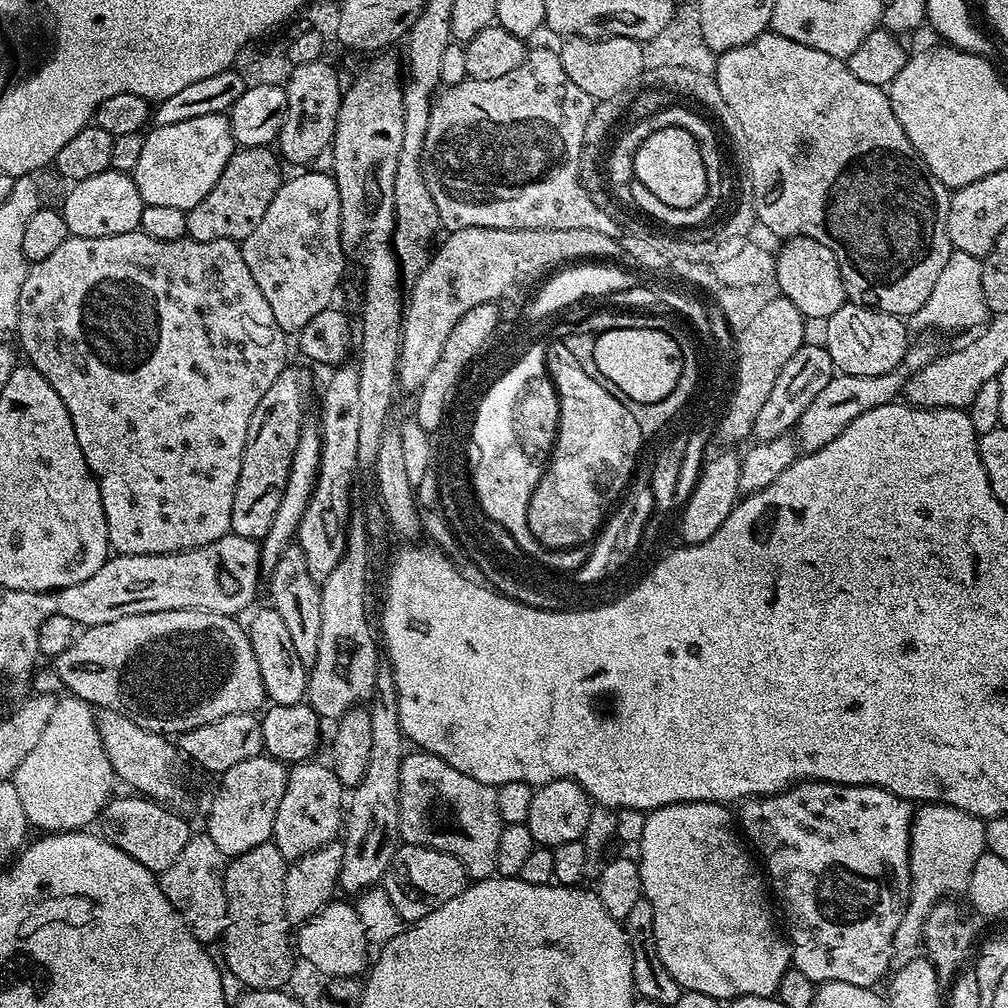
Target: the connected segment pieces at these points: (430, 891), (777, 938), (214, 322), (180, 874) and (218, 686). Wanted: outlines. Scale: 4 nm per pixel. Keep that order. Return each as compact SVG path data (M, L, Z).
M401 843L386 870L382 887L390 894L390 902L394 902L394 910L398 910L400 917L405 922L415 922L430 914L430 910L438 910L442 902L450 902L450 898L462 894L469 883L469 874L458 858L442 850Z
M703 800L662 806L647 813L638 845L642 896L654 910L658 958L662 958L666 970L670 970L681 989L710 994L710 998L721 1002L731 1002L740 996L775 997L780 991L782 974L786 974L792 963L792 950L785 933L778 927L777 917L776 920L772 917L773 905L766 891L765 877L742 843L734 827L733 813L731 816L728 811L723 804Z
M137 230L137 231L135 231L135 232L133 232L133 233L131 233L131 232L127 232L127 233L126 233L126 234L114 234L114 235L113 235L113 236L103 236L103 237L102 237L102 238L82 238L82 237L81 237L81 236L73 236L73 235L69 235L69 237L68 237L68 239L66 239L66 240L64 240L64 241L63 241L63 242L62 242L62 246L58 246L58 250L54 250L54 254L50 254L50 258L42 258L42 259L41 259L41 260L38 260L38 261L35 261L35 263L33 263L33 264L32 264L32 265L31 265L31 267L29 267L29 269L28 269L28 273L27 273L27 274L26 274L26 282L22 282L22 294L21 294L21 295L20 295L20 297L19 297L19 298L18 298L18 322L17 322L17 323L16 323L16 327L15 327L15 329L14 329L14 332L15 332L15 335L17 335L17 334L18 334L18 335L20 335L20 344L21 344L21 345L20 345L20 344L19 344L19 347L20 347L20 348L21 348L21 349L22 349L22 352L23 352L23 348L22 348L22 347L24 347L24 352L25 352L25 354L26 354L26 355L28 355L28 360L27 360L27 363L28 363L28 364L29 364L29 365L31 365L31 367L34 367L34 368L36 368L36 369L37 369L37 370L38 370L38 374L42 374L42 378L46 378L46 382L50 382L50 386L54 386L54 390L55 390L55 391L56 391L56 393L58 393L58 394L59 394L59 396L60 396L60 397L61 397L61 398L62 398L62 402L63 402L63 403L64 403L64 405L65 405L65 406L66 406L66 410L67 410L67 411L68 411L68 413L69 413L69 414L70 414L70 422L71 422L71 423L72 423L72 425L73 425L73 426L74 426L74 434L75 434L75 435L76 435L76 437L77 437L77 438L78 438L78 446L82 446L82 454L83 454L83 455L84 455L84 457L85 457L85 458L86 458L86 462L87 462L87 463L88 463L88 468L89 468L89 469L90 469L90 471L91 471L91 472L92 472L92 473L94 473L94 475L95 475L95 478L96 478L96 481L97 481L97 482L99 482L99 483L100 483L100 493L101 493L101 494L102 494L102 510L103 510L103 511L104 511L104 513L105 513L105 514L106 514L106 526L107 526L107 527L108 527L108 543L109 543L109 545L110 545L110 548L111 548L111 551L112 551L112 552L113 552L113 553L116 553L116 554L119 554L119 555L122 555L122 556L137 556L137 555L138 555L138 554L170 554L170 553L171 553L171 552L185 552L185 551L186 551L186 550L190 550L190 549L191 549L191 548L201 548L201 547L202 547L202 546L206 546L206 545L207 545L207 544L209 544L209 543L210 543L210 542L214 542L214 541L215 541L215 540L217 540L217 539L218 539L218 538L222 538L222 537L223 537L223 536L226 536L226 535L229 535L229 533L231 533L231 531L232 531L232 523L231 523L231 522L230 522L230 510L234 510L234 490L235 490L235 489L236 489L236 487L237 487L237 486L238 486L238 474L239 474L239 473L240 473L240 471L241 471L241 470L242 470L242 450L243 450L243 449L244 449L244 447L245 447L245 446L246 446L246 430L247 430L247 429L248 429L248 427L249 427L249 426L250 426L250 418L251 418L251 417L252 417L252 415L253 415L253 414L254 414L254 410L255 410L255 409L256 409L256 408L257 408L257 407L258 407L258 402L262 402L262 394L266 394L266 390L270 390L270 386L271 386L271 385L272 385L272 383L274 383L274 378L278 378L278 374L282 374L282 370L283 370L283 369L284 369L284 368L285 368L285 366L286 366L286 365L287 365L287 364L288 364L288 363L289 363L289 360L288 360L288 340L289 340L289 337L288 337L288 336L287 336L287 335L286 335L286 334L285 334L285 332L283 332L283 330L282 330L282 329L281 329L281 328L280 328L280 327L279 327L279 326L278 326L278 322L274 322L274 310L270 310L270 302L266 302L266 298L262 298L262 290L258 290L258 282L254 282L254 274L250 274L250 266L246 266L246 258L245 258L245 257L244 257L244 249L243 249L243 247L241 247L241 245L240 245L240 244L239 244L239 243L237 243L237 241L234 241L234 240L215 240L215 241L214 241L214 242L198 242L198 241L197 241L197 240L193 240L193 239L191 239L191 238L185 238L185 239L183 239L183 240L175 240L175 241L174 241L174 242L158 242L158 238L150 238L150 237L149 237L149 236L148 236L148 235L146 235L146 233L145 233L145 232L141 232L141 231L139 231L139 230Z
M194 834L182 854L178 854L178 862L164 872L159 873L162 894L174 906L176 913L186 922L190 934L198 938L205 946L215 944L221 939L228 925L228 903L226 902L226 882L224 872L228 868L229 857L214 846L214 841L206 834Z
M206 610L130 614L130 618L118 618L118 622L84 628L70 647L55 657L54 667L65 689L92 705L93 709L109 708L130 718L130 722L138 722L138 726L146 730L172 738L186 730L218 722L218 718L226 718L226 714L256 714L265 707L258 658L254 658L254 646L250 646L245 625L240 622L235 616Z

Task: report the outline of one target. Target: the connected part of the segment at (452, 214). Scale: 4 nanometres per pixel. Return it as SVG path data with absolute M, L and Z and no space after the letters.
M548 48L531 49L522 66L502 78L469 78L445 87L433 99L424 143L424 177L438 206L441 229L449 233L467 227L598 230L609 238L619 237L617 217L598 210L580 181L583 135L593 105L592 96L566 75L559 51Z

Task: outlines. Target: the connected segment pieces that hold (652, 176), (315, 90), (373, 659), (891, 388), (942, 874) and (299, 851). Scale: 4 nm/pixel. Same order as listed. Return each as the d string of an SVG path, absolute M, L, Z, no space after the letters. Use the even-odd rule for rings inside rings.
M663 128L650 134L650 138L638 146L633 166L638 182L642 182L646 190L654 194L654 198L666 202L667 206L694 206L707 194L706 167L702 164L698 142L694 142L694 138L681 128Z
M321 58L314 62L297 64L291 69L286 87L288 89L288 110L286 122L282 122L282 130L278 137L278 152L285 161L292 164L308 166L311 160L327 153L332 146L334 130L338 122L342 83L340 76Z
M353 515L348 522L346 550L342 562L320 584L322 631L318 637L318 658L308 673L306 702L325 721L341 720L351 708L371 701L376 693L382 652L374 626L368 622L368 526L365 517Z
M913 343L909 347L904 361L893 372L878 374L877 376L846 376L843 374L833 375L830 382L826 382L825 388L806 406L802 418L797 422L794 429L794 439L801 453L817 452L822 446L834 442L854 418L866 414L866 410L877 408L883 404L893 403L897 399L898 392L903 393L912 373L922 370L932 361L934 349L928 344Z
M928 802L915 811L909 844L909 897L893 940L893 957L899 963L915 959L920 948L923 920L930 910L946 897L967 891L973 866L986 850L986 828L981 817L949 804Z
M316 763L293 764L288 768L286 794L282 794L282 802L278 802L278 810L274 814L271 843L278 846L278 850L289 862L333 843L342 832L342 821L346 815L346 789L338 782L327 763Z

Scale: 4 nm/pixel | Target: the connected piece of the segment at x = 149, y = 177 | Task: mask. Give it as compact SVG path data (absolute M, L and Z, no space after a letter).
M223 112L205 114L202 118L177 122L175 126L153 127L144 136L138 166L134 166L130 175L145 204L175 206L187 213L198 206L198 202L202 202L202 198L206 198L210 190L214 190L214 182L222 178L226 162L230 162L237 150L238 145L232 137L227 115Z

